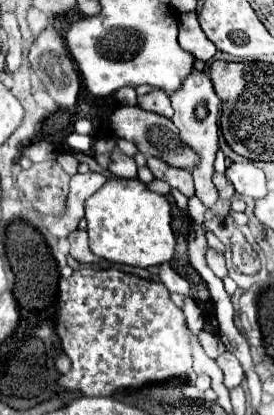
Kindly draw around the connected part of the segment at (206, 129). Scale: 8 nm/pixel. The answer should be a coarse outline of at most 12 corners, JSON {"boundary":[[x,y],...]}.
{"boundary":[[193,69],[171,95],[185,145],[197,151],[195,195],[207,209],[219,194],[211,177],[219,151],[219,97]]}

